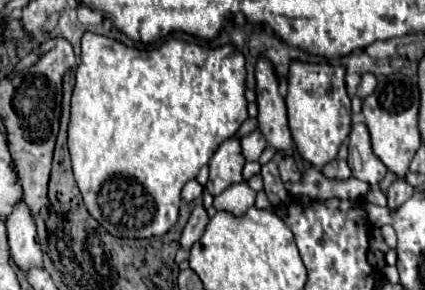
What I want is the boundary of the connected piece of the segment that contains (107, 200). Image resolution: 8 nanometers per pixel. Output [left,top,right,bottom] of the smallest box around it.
[69,32,245,238]

